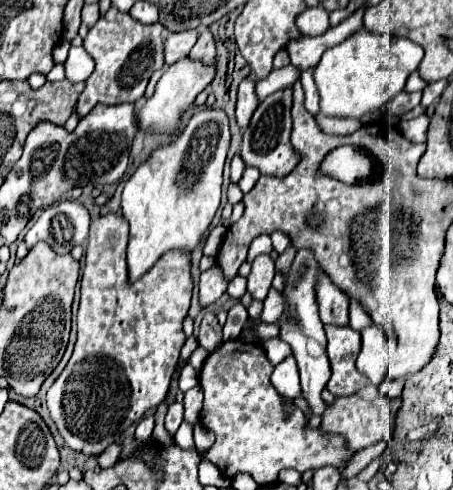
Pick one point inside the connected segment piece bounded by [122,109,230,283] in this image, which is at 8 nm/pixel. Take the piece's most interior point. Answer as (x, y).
(169, 202)

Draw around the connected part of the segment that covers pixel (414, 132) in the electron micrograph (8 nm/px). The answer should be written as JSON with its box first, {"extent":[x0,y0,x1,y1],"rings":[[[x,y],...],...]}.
{"extent":[400,115,430,143],"rings":[[[420,115],[420,117],[410,119],[410,121],[400,121],[400,129],[402,129],[402,135],[408,141],[412,141],[412,143],[424,143],[426,141],[428,123],[430,123],[430,119],[426,115]]]}

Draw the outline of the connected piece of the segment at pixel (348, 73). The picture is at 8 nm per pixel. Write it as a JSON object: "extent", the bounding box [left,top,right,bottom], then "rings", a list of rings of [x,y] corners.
{"extent":[314,29,422,119],"rings":[[[360,29],[356,35],[350,35],[346,41],[324,51],[314,69],[322,113],[330,117],[360,119],[366,113],[382,109],[404,89],[408,75],[418,69],[422,55],[422,47],[410,39]]]}

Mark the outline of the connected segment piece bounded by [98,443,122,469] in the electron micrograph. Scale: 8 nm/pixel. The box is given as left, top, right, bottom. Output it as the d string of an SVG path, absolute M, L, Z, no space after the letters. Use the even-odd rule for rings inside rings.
M114 443L114 445L110 445L110 449L106 449L100 457L98 457L98 465L104 469L104 467L110 467L112 463L114 463L114 459L116 459L116 455L120 453L120 449L122 449L122 445L120 443Z

